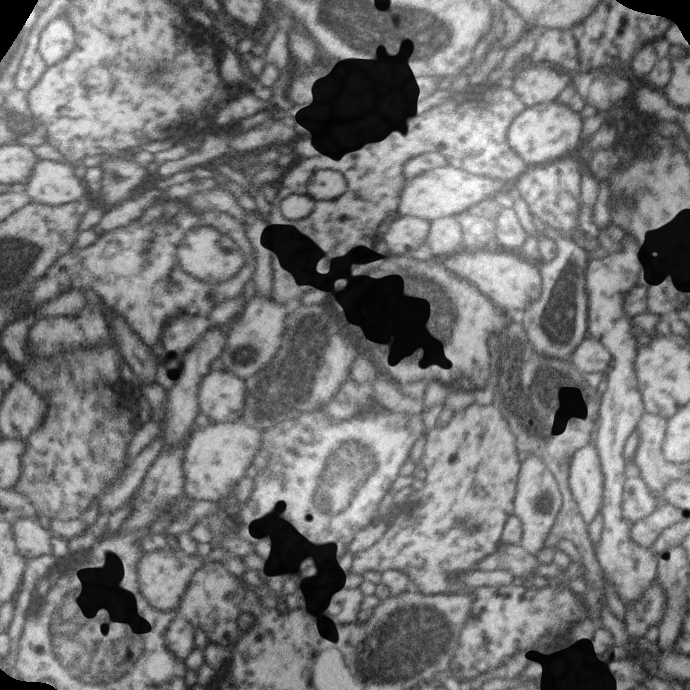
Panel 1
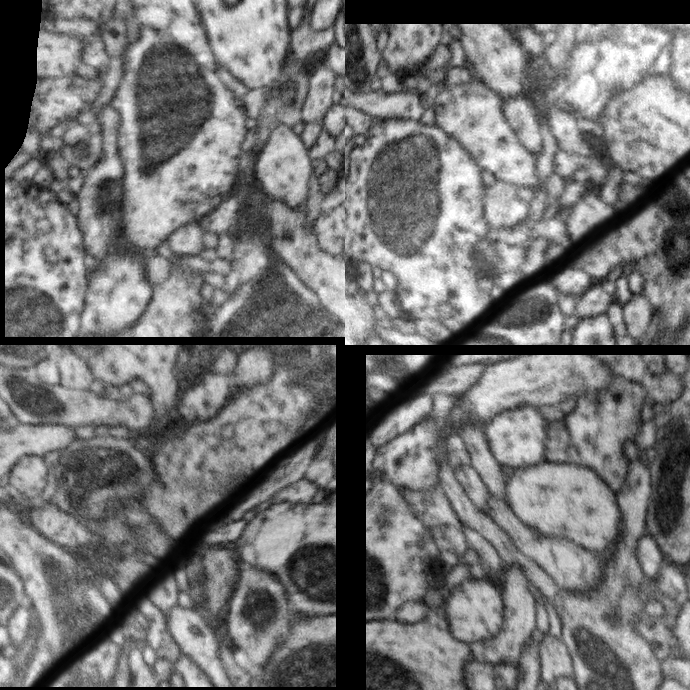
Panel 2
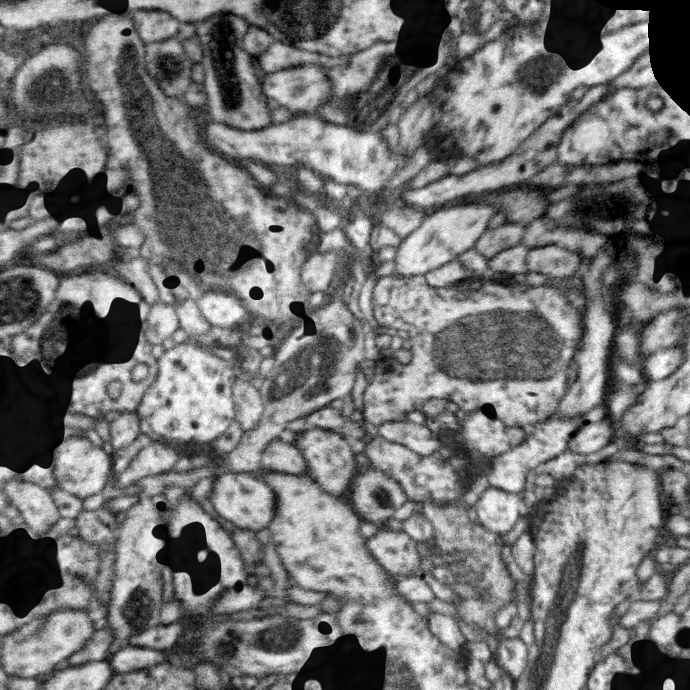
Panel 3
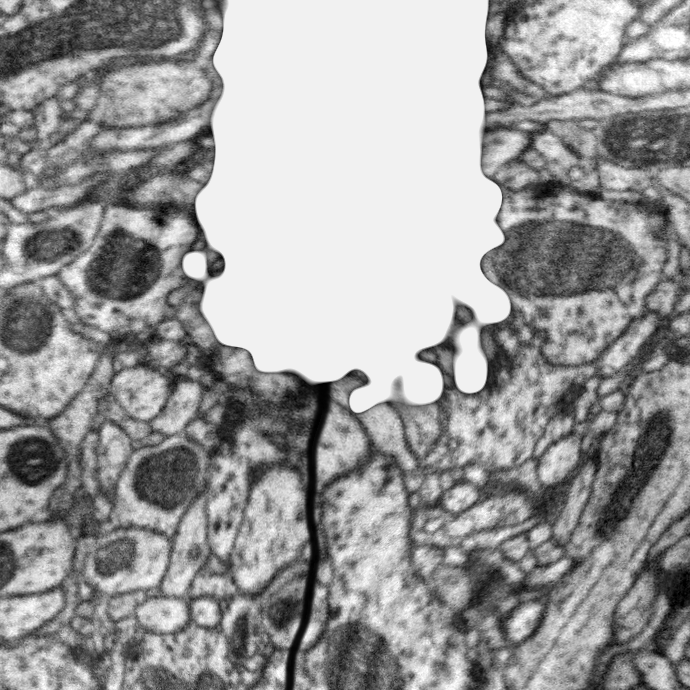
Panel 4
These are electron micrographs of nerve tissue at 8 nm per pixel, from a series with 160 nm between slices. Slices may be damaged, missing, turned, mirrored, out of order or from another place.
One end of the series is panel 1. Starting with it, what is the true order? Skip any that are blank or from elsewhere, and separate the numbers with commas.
1, 2, 3, 4

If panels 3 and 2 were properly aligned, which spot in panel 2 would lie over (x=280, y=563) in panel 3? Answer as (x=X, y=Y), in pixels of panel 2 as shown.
(x=602, y=412)

